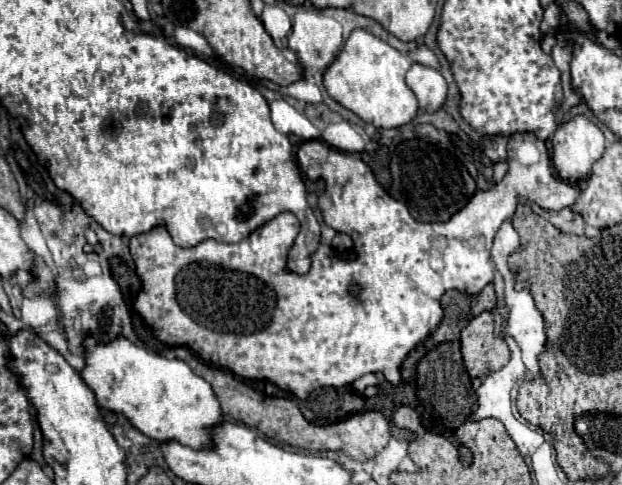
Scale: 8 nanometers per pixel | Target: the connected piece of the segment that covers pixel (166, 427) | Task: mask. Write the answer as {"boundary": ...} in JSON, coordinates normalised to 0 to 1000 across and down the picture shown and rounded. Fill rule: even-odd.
{"boundary":[[[141,687],[132,715],[138,753],[129,773],[151,806],[158,839],[196,852],[212,880],[248,909],[280,905],[289,918],[312,926],[338,922],[338,880],[357,868],[357,843],[341,798],[296,744],[241,728],[203,695],[161,707],[148,687]]]}

